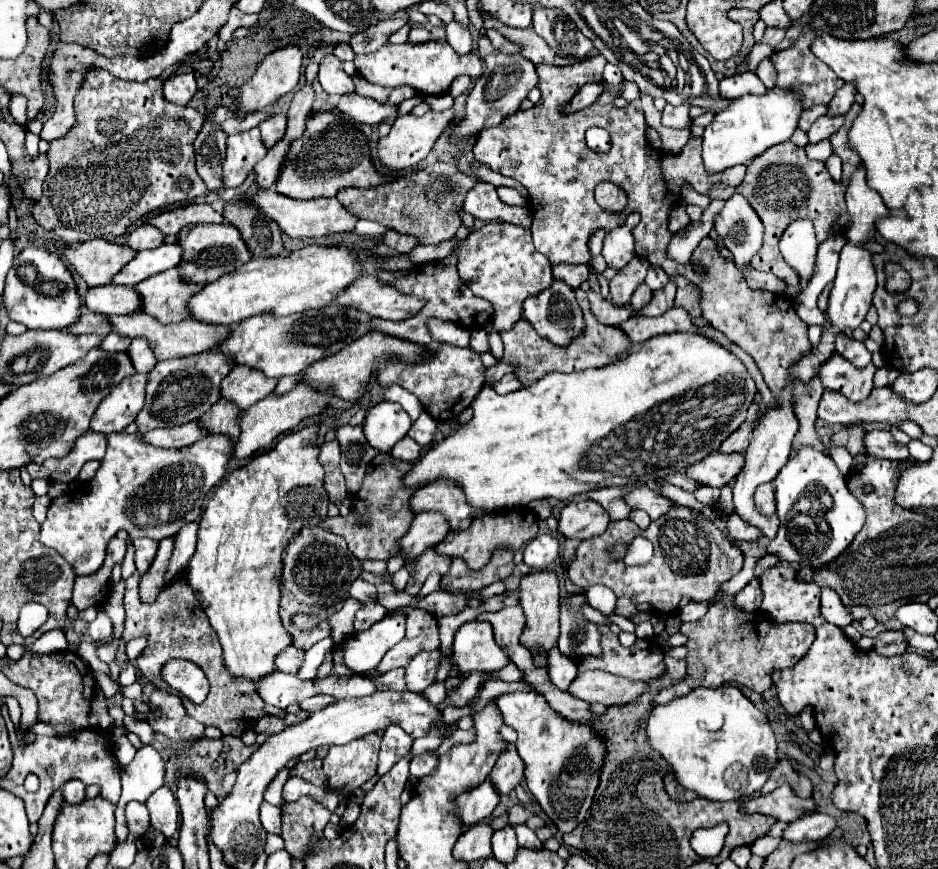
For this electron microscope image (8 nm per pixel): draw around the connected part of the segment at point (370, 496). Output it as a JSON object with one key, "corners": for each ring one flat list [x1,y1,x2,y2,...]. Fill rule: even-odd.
{"corners":[[377,454,373,458,373,462,369,464,361,490,357,492,357,508,353,508,347,518,343,518,343,516,327,518,323,522,323,528,337,536,343,536,349,550,359,560,389,560,389,558,397,556,401,550,401,538,407,534,407,530,415,518,415,512,411,510,411,504,409,504,411,496,415,494,415,490,423,488,421,484,419,486,403,484,403,478,413,468,413,464,415,464,415,460,403,462,403,460,393,458,391,454],[363,514,371,518,367,526,357,524,357,518]]}

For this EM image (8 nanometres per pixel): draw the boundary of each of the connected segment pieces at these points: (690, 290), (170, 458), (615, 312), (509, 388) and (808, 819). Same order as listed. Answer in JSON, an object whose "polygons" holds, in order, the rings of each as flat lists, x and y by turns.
{"polygons":[[[669,276,671,282,677,284,677,296,675,296,675,306,681,306,689,312,691,318,699,318,699,292,695,292,695,286,685,278,685,276]],[[127,432,107,434,107,452,101,460,101,466,95,478,83,484,81,490,59,496,51,502,47,510,47,520,41,524,41,542,49,548,55,548,75,570,75,574,89,574,99,570,105,560,105,548,117,530,127,528,131,538,151,538,161,542,163,538,173,536,183,524,195,522,201,514,203,502,209,496,211,488,221,482,227,472,229,462,233,460,233,440,225,434,209,434,207,438,185,448,157,448,143,442,143,436]],[[589,290,587,292,589,302,591,302,591,312,595,314,595,318,607,326,617,326,619,322,627,320,631,316,631,312,623,306,613,306,609,300,605,300,601,294]],[[505,374,499,382,493,384,493,390,499,394,509,394,509,392,515,392,519,388,523,388,523,384,517,380,515,374]],[[815,812,811,816,803,816,795,822,789,824,789,828,785,830,783,838,791,840,791,842,805,842,805,840,825,840,831,836,831,832,835,830,837,820,829,814,821,814]]]}

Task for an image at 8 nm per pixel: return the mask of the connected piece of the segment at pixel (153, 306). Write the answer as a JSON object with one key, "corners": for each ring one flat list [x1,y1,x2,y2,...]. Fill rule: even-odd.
{"corners":[[179,268,155,274,135,286,135,290,143,296,141,310,167,324,191,318,189,300,203,288,203,282,193,284,183,280]]}

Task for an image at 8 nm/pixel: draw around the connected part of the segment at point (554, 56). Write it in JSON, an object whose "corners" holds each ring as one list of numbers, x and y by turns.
{"corners":[[485,20,489,26,487,28,499,28,509,40,515,40,517,44,523,46,521,54,531,60,533,64,553,64,553,66,569,66,569,64,577,64,579,60,573,60,573,58,565,58,565,56,559,56,555,50,551,50,547,46,547,42,539,36,535,36,535,32,531,32,531,28,527,30,517,30,517,28,507,28,503,24,499,24,499,20]]}

